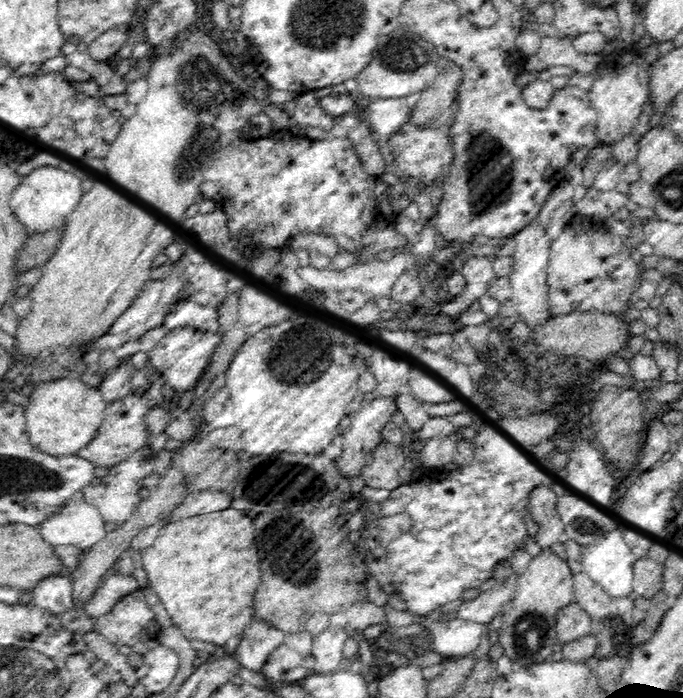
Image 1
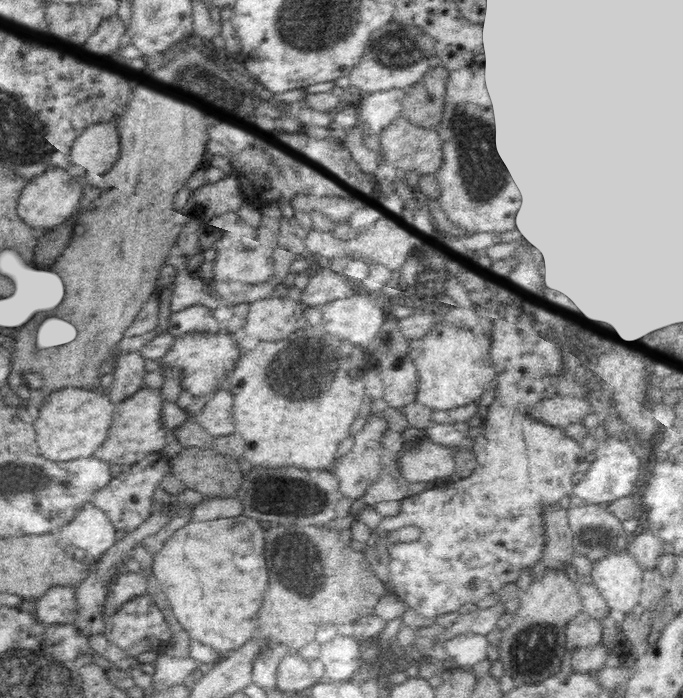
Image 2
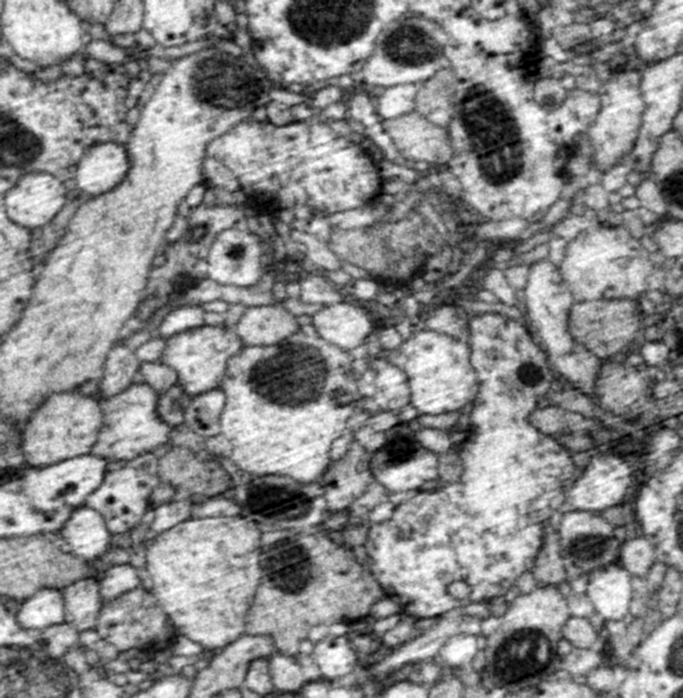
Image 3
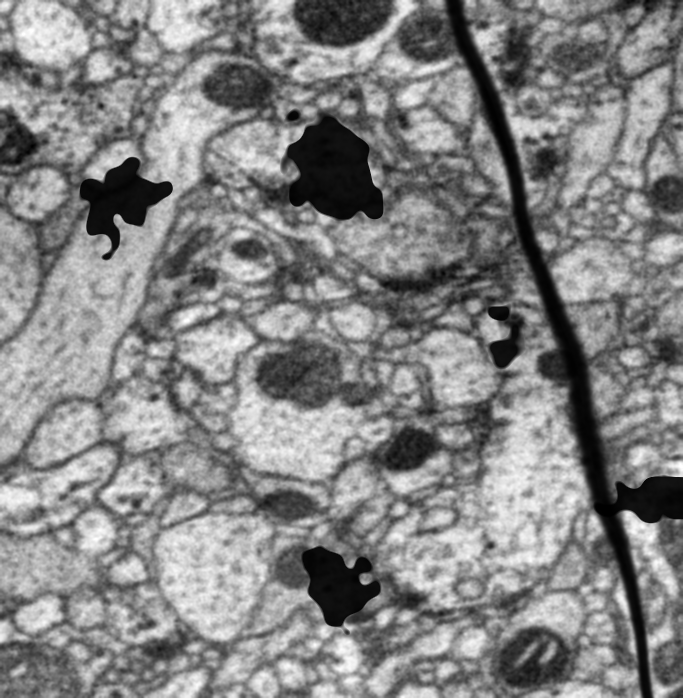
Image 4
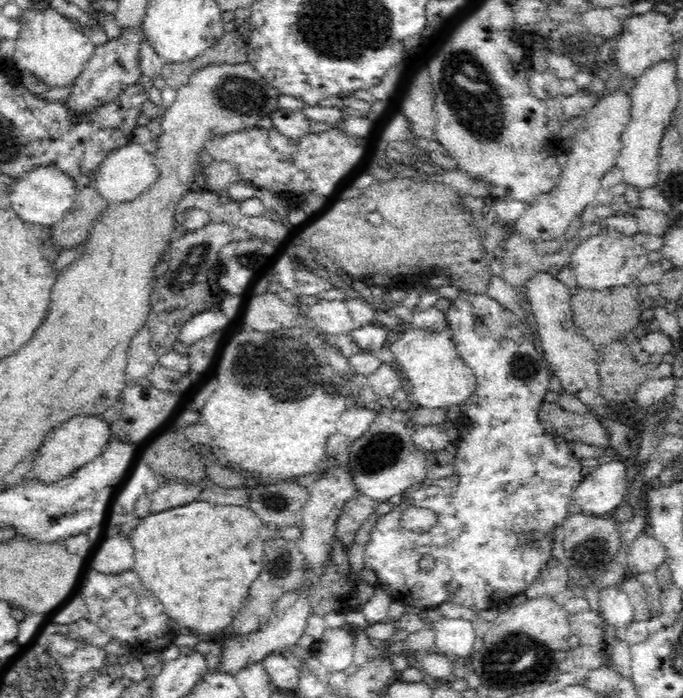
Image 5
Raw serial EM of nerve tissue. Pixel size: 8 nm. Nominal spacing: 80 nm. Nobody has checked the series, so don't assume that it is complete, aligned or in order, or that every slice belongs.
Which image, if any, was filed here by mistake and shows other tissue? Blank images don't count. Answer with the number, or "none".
none

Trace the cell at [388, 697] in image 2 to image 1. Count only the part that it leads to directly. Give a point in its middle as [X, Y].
[406, 684]

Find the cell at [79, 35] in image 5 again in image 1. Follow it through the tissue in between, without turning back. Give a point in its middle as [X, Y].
[21, 25]

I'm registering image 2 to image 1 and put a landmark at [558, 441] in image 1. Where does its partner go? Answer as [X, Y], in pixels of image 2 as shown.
[580, 423]

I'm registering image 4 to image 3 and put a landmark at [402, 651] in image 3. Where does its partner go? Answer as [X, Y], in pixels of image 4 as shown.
[409, 649]

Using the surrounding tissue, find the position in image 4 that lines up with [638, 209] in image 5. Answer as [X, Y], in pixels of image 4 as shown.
[627, 219]

